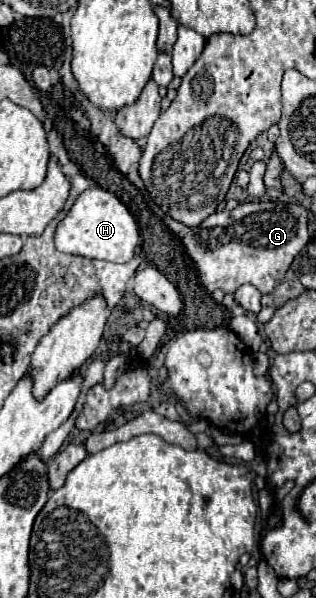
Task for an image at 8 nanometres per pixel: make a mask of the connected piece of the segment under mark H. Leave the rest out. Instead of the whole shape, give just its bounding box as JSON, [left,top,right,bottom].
[55,188,139,262]

